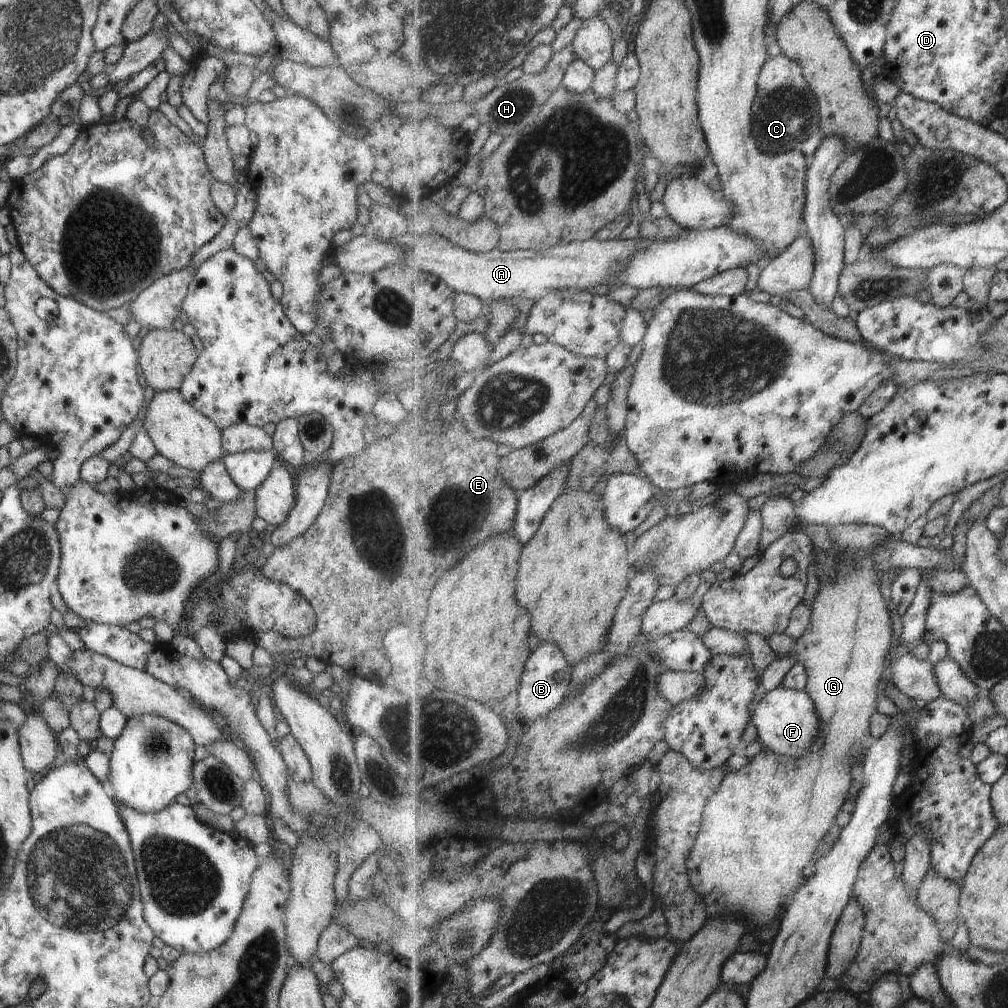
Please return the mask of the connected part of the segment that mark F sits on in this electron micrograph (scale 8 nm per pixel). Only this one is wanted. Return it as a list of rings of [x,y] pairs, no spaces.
[[[781,685],[768,691],[758,702],[752,714],[752,723],[757,727],[758,740],[764,748],[783,756],[800,757],[815,745],[820,731],[820,714],[806,690],[800,691]]]

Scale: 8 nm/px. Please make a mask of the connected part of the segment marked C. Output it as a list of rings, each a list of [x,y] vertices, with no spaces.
[[[783,54],[769,57],[761,69],[757,98],[752,106],[752,131],[761,152],[770,156],[799,151],[804,140],[821,134],[820,120],[820,104],[804,77],[801,63]]]

